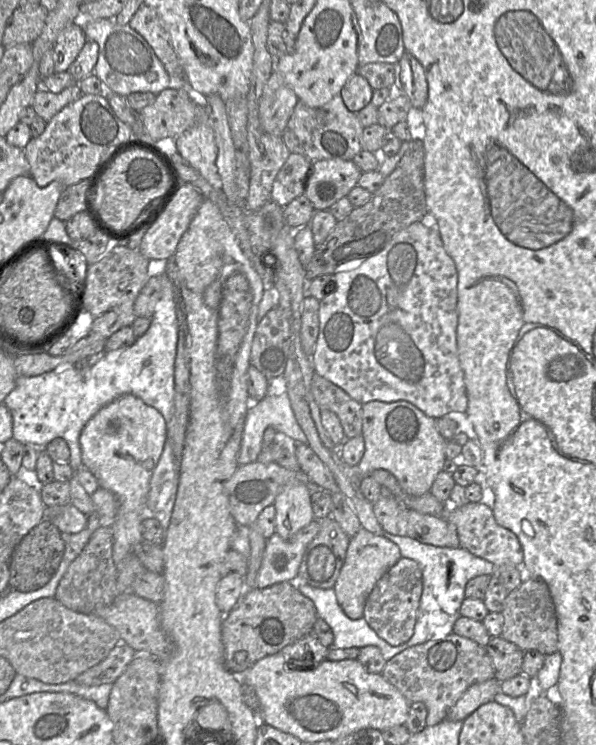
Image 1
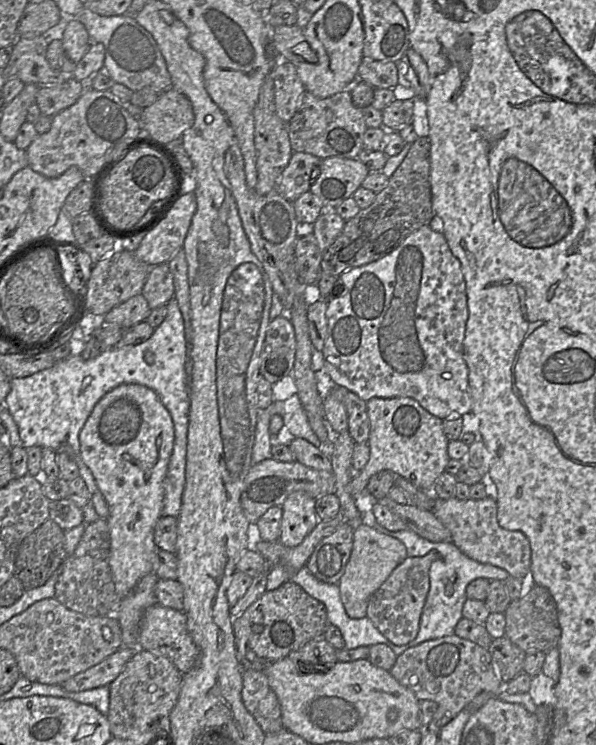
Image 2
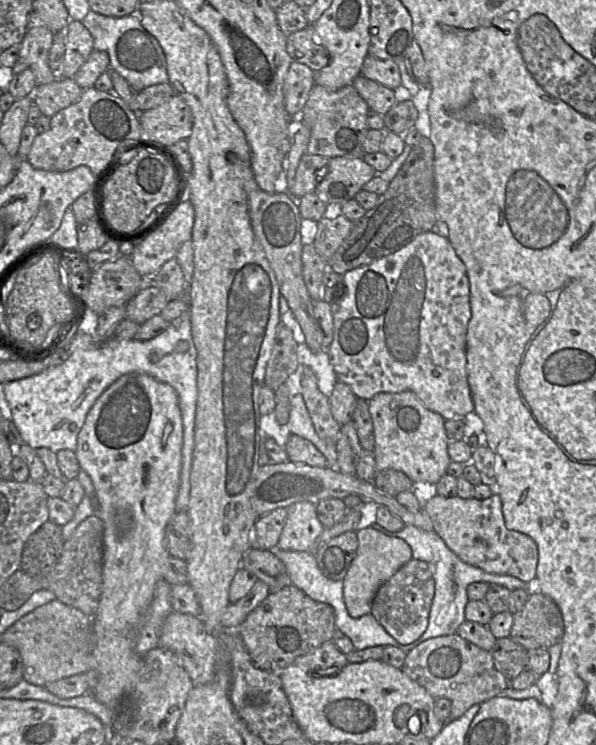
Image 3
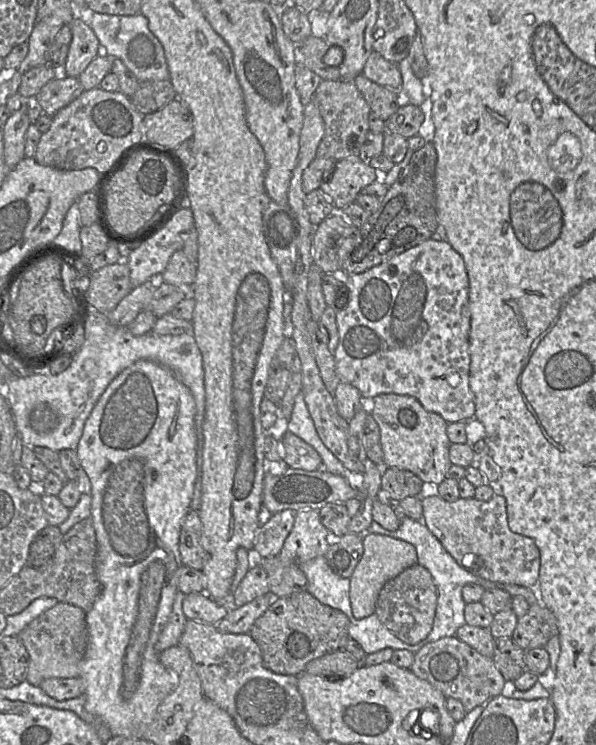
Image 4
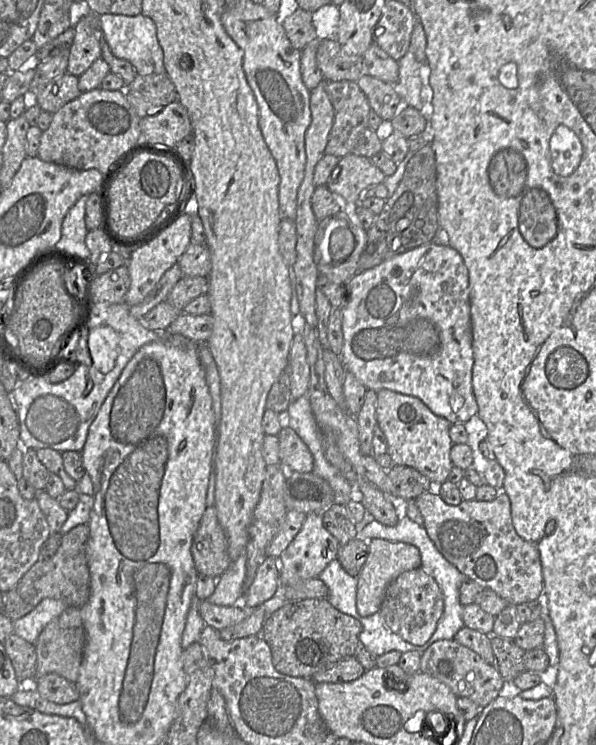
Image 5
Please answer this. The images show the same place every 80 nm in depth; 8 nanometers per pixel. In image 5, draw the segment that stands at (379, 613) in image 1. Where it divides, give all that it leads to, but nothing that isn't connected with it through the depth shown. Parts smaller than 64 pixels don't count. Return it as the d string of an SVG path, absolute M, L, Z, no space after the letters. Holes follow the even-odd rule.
M420 567L401 573L388 585L380 613L392 632L413 645L421 646L435 632L443 610L444 598L437 582Z

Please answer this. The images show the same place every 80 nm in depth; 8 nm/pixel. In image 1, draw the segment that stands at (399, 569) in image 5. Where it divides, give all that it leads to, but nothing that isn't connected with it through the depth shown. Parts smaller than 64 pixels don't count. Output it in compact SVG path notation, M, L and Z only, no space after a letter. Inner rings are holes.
M361 529L350 539L334 591L344 613L352 620L363 617L366 599L379 579L401 558L399 547L383 535Z

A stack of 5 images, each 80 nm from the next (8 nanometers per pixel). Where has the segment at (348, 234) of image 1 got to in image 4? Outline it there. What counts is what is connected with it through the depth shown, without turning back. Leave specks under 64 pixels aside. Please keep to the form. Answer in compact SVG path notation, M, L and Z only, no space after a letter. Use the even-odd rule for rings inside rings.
M432 142L413 152L408 164L381 198L377 210L359 228L361 240L342 265L344 275L363 273L431 239L438 228L436 213L437 154Z

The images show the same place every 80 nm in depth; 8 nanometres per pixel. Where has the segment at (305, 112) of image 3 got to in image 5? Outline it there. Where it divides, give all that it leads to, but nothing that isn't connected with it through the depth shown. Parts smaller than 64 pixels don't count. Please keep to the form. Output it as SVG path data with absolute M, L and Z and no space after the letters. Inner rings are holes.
M326 81L324 88L334 109L334 122L328 136L325 154L342 158L353 153L358 138L366 128L369 128L368 114L371 107L356 81Z

